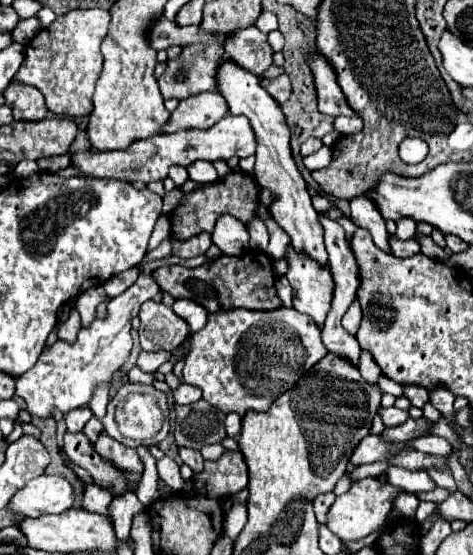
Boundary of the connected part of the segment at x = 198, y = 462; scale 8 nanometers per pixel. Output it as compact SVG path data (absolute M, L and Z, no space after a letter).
M179 447L179 455L181 455L183 463L193 469L193 473L203 471L203 455L201 455L201 451L189 449L189 447Z

